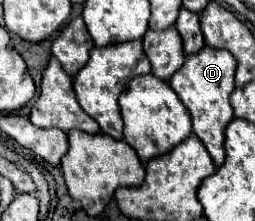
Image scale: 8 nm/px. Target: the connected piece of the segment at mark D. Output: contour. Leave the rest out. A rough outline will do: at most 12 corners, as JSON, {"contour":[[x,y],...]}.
{"contour":[[204,46],[170,86],[216,166],[234,118],[236,58]]}

